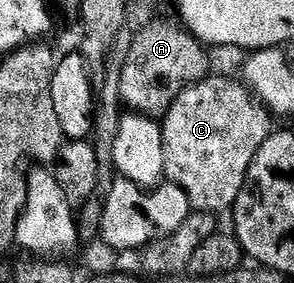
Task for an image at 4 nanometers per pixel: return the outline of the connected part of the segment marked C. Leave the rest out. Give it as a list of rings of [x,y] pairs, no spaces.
[[[208,75],[196,85],[188,85],[187,88],[181,91],[181,95],[171,105],[171,110],[162,118],[161,124],[163,127],[163,146],[165,147],[165,177],[168,182],[177,187],[181,187],[181,191],[185,191],[185,195],[189,195],[189,203],[192,210],[200,213],[213,213],[216,215],[222,214],[222,209],[230,210],[235,203],[235,193],[238,190],[241,179],[246,178],[247,168],[253,163],[253,155],[257,155],[257,151],[261,147],[261,143],[265,143],[265,139],[269,139],[269,135],[273,131],[273,114],[242,80],[234,81],[231,77],[215,77],[216,75]]]

